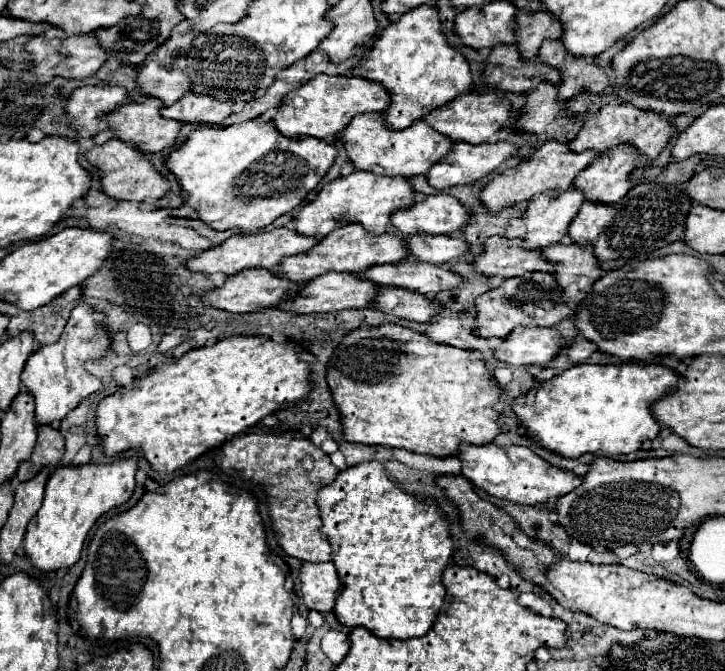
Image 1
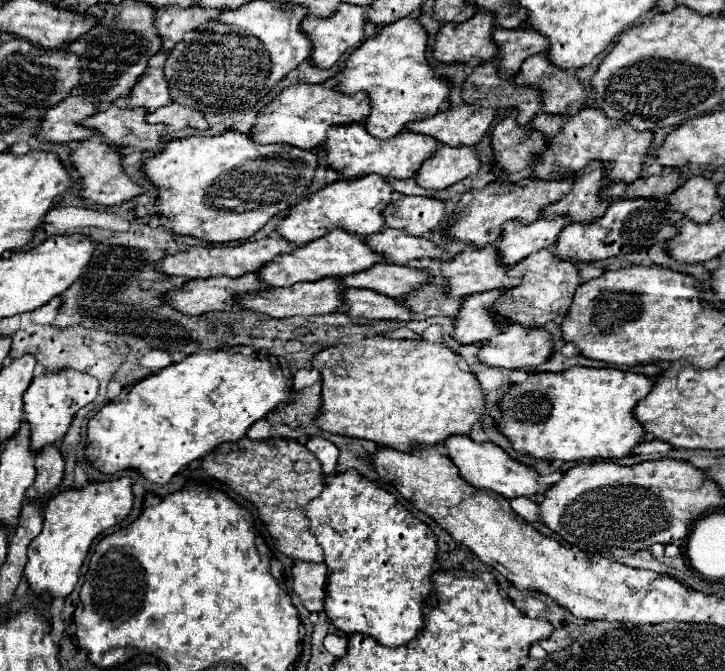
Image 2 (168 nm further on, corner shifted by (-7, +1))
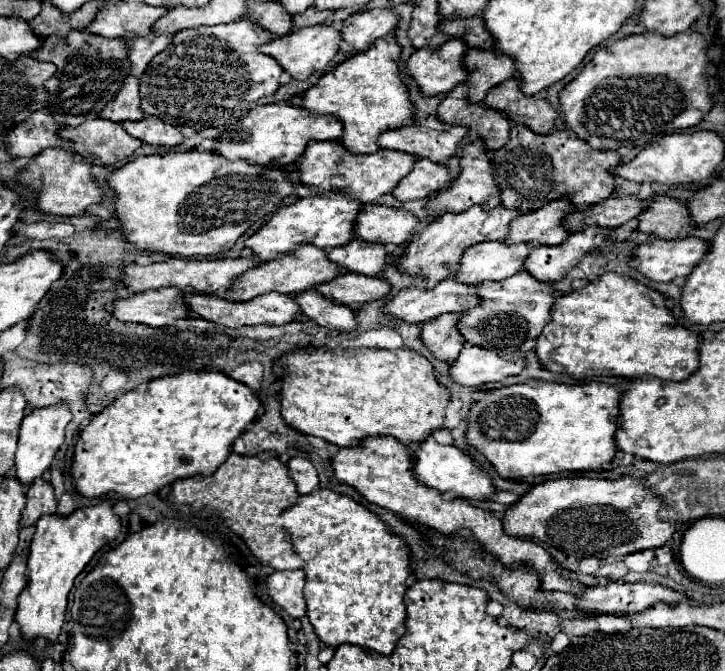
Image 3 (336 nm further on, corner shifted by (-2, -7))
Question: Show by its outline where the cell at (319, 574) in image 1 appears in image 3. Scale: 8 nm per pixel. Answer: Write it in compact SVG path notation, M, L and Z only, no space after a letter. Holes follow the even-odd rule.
M283 570L267 576L269 598L293 618L305 616L305 574L301 570Z

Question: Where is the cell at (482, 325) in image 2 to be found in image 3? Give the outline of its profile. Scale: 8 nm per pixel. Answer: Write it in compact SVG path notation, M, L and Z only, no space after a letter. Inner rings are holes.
M443 314L421 326L421 342L425 348L429 348L437 360L447 364L451 364L463 348L463 338L457 332L457 320L459 314Z

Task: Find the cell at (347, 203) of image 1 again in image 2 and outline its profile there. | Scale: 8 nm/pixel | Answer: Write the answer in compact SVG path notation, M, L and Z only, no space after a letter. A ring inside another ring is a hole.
M376 174L360 176L360 178L340 178L334 184L324 186L316 194L310 194L306 200L296 204L290 214L278 224L280 234L294 242L296 246L304 246L316 238L322 238L332 228L344 228L358 236L372 236L384 228L384 208L392 202L394 188L388 180Z

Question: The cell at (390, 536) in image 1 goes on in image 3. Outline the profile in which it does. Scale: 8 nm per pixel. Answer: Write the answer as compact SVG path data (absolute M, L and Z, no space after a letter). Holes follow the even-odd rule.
M315 488L311 494L305 494L305 496L299 496L299 500L287 508L281 516L279 516L279 526L287 530L287 534L291 536L291 544L293 544L293 550L295 554L303 560L303 572L305 572L305 602L307 602L307 618L313 626L313 630L317 632L319 640L325 644L325 646L339 646L339 644L355 644L355 646L361 646L361 648L367 648L367 650L373 650L373 652L379 652L379 654L391 654L397 640L403 636L403 626L405 626L405 604L403 604L403 596L405 596L405 590L407 590L407 578L411 576L411 568L409 568L409 550L407 546L403 544L403 540L399 536L393 536L387 532L385 524L373 514L369 512L365 506L357 504L355 500L351 500L349 496L341 496L333 490L325 490L325 488Z

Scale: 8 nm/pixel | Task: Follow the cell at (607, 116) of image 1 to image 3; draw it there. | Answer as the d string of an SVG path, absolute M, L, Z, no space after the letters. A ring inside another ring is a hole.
M523 124L513 126L509 142L487 156L491 158L497 188L501 190L501 206L523 214L557 198L569 198L575 210L585 210L591 204L607 200L613 192L613 176L609 170L619 164L619 156L613 150L593 152L583 140L567 134L565 130L541 136Z

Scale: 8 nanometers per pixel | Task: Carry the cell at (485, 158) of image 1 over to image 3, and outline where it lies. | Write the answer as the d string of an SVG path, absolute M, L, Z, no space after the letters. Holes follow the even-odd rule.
M419 158L413 164L413 170L395 186L393 196L401 202L427 198L431 192L445 188L451 182L449 170L441 164L435 164L427 158Z

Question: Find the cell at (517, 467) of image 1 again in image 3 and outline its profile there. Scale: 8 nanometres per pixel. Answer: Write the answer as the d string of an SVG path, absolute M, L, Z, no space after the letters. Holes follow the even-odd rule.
M431 436L413 448L413 474L421 484L427 484L439 492L453 492L459 498L485 500L495 494L491 478L459 448L437 444Z

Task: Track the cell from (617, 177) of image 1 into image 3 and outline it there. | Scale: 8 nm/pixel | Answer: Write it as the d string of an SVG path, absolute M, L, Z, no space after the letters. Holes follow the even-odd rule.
M567 198L553 200L543 208L523 214L509 224L509 236L505 244L531 244L533 248L541 246L557 246L567 238L567 230L563 230L563 216L571 212L571 204Z

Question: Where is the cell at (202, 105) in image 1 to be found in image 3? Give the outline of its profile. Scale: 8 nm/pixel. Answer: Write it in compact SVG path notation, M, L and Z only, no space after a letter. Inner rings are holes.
M145 116L143 120L139 122L123 122L121 124L133 138L145 142L145 144L151 144L151 146L177 146L181 144L183 136L177 128L169 126L169 124L163 124L161 120L155 120L151 116Z

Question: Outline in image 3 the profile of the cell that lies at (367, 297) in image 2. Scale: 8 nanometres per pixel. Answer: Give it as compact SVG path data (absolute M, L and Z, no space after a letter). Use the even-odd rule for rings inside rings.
M307 290L295 296L295 302L309 320L337 332L353 332L357 330L355 314L349 306L339 306L327 298L323 298L317 290Z

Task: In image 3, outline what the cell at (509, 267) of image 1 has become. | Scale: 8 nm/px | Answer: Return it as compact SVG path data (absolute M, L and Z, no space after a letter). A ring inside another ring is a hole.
M447 278L447 280L441 280L439 284L435 284L433 288L417 288L417 286L403 288L385 306L381 306L381 312L389 314L389 316L395 316L399 320L405 320L409 324L423 324L423 322L433 320L433 318L437 318L441 314L447 314L447 312L463 314L469 308L473 308L475 304L479 304L479 298L469 292L467 284L461 284L461 282L453 280L453 278Z

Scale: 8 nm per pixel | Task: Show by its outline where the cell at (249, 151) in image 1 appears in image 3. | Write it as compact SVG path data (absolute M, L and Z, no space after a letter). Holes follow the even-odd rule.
M169 152L163 156L137 156L107 176L115 192L115 214L123 238L143 252L161 252L179 258L213 256L227 252L253 224L267 222L275 208L291 194L293 186L281 168L251 166L245 160L229 162L215 152Z

